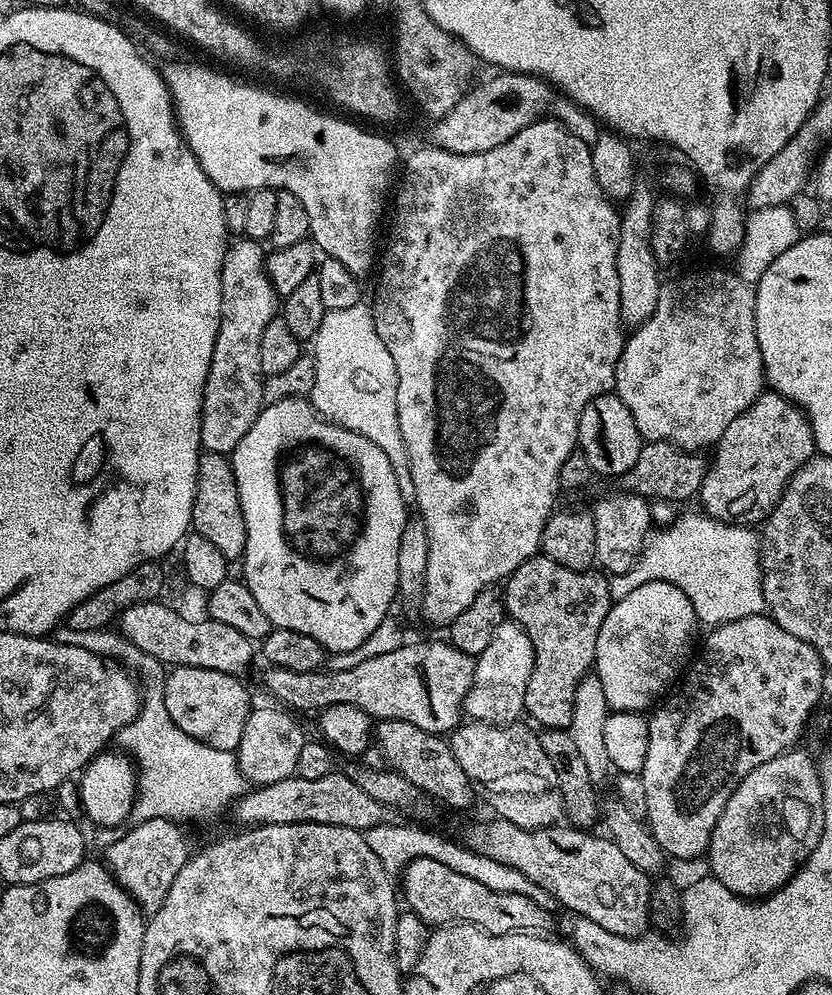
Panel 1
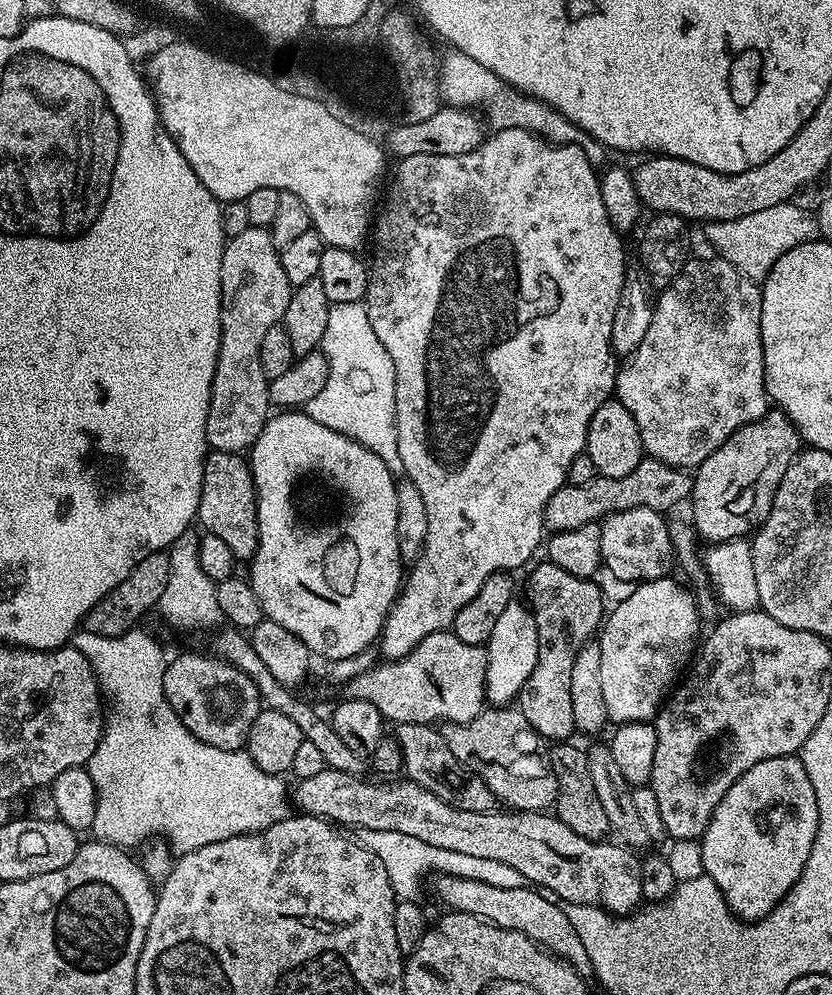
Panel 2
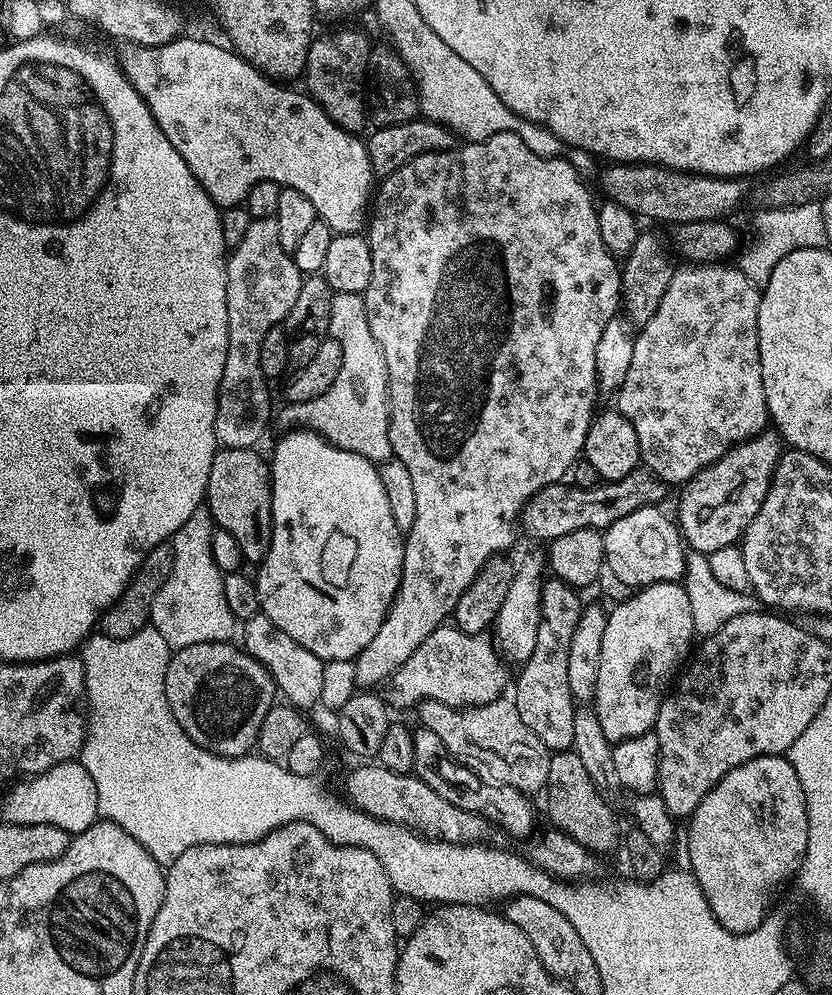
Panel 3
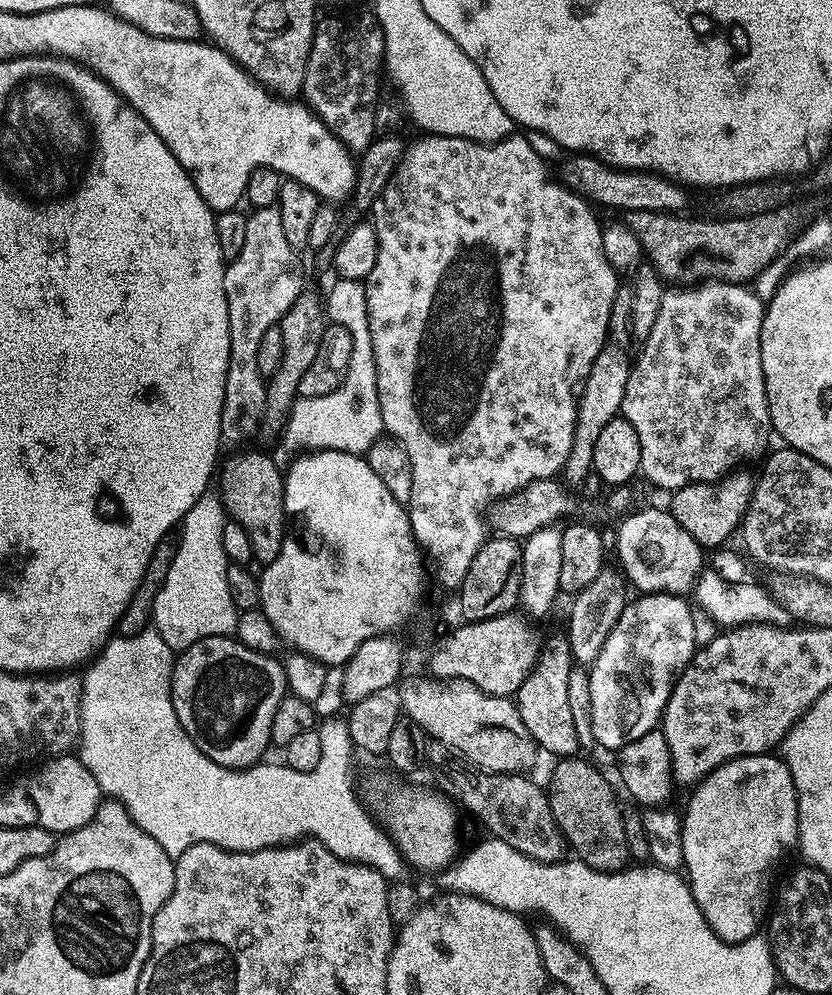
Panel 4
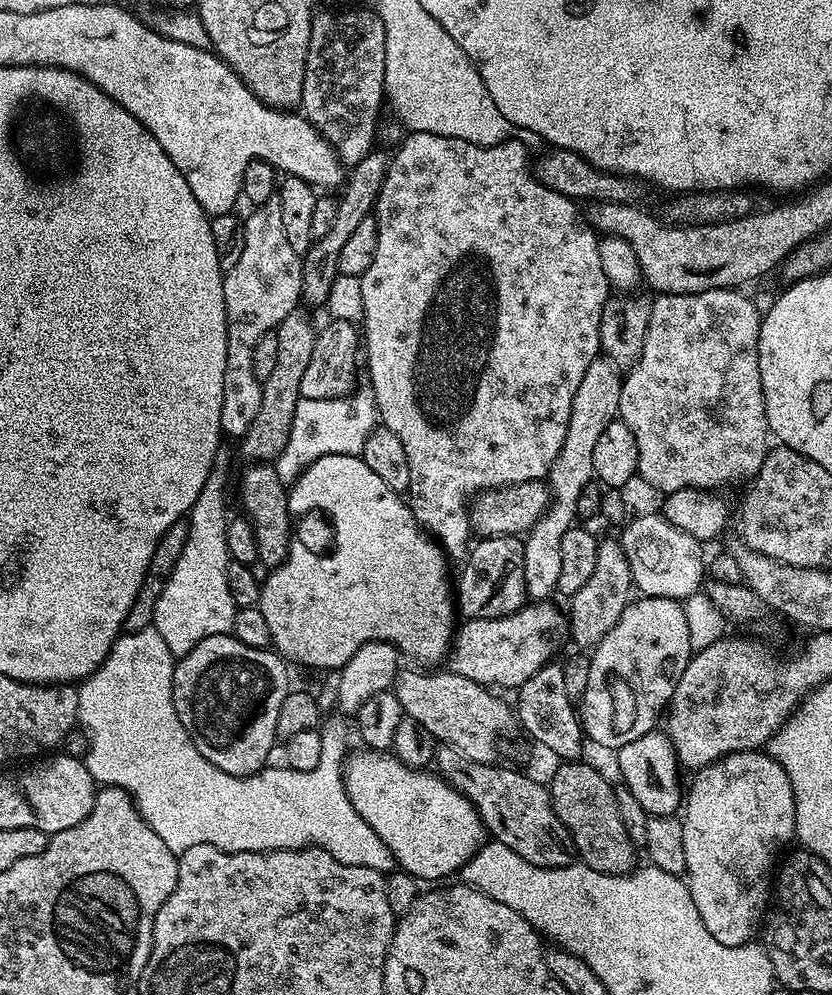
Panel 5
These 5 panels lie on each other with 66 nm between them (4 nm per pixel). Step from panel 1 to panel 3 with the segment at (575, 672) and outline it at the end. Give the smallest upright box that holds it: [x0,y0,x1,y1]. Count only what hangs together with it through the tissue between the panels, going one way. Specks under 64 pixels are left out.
[515,578,586,752]

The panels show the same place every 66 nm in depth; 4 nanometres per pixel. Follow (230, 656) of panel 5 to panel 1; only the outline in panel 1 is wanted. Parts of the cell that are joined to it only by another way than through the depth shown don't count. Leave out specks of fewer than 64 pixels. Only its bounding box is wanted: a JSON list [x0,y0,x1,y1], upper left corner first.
[164,664,254,753]

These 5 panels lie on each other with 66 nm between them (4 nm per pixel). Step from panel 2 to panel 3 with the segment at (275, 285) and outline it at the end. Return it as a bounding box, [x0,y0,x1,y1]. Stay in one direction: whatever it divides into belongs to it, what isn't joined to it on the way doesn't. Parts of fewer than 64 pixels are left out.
[214,218,305,448]

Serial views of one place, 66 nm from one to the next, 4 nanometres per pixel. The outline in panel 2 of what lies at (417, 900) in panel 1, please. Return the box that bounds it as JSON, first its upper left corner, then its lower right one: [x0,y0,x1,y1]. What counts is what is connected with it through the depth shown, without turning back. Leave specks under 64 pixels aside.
[430,874,592,978]

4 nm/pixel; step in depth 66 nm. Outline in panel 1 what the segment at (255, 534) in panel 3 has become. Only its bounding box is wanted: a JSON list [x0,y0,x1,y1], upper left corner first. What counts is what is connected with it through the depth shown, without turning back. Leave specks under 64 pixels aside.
[192,451,246,560]

